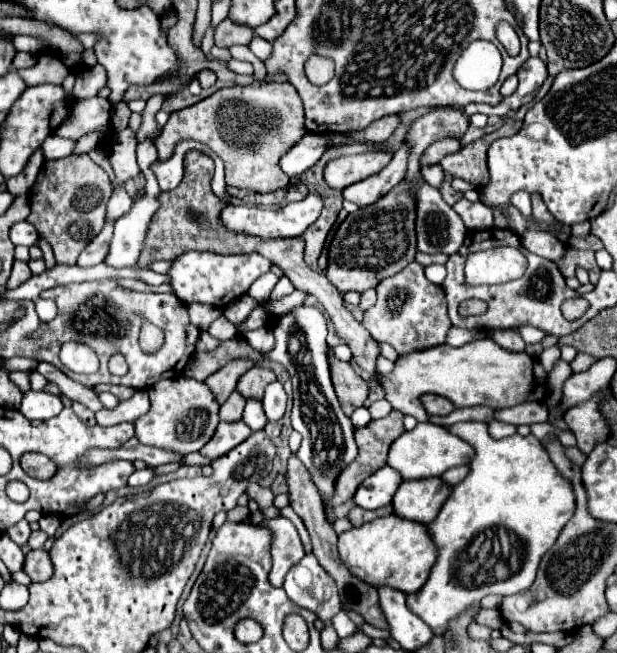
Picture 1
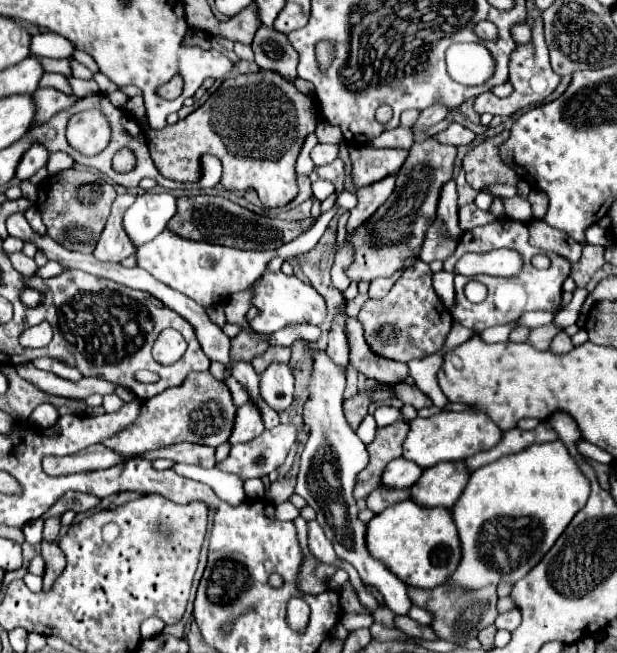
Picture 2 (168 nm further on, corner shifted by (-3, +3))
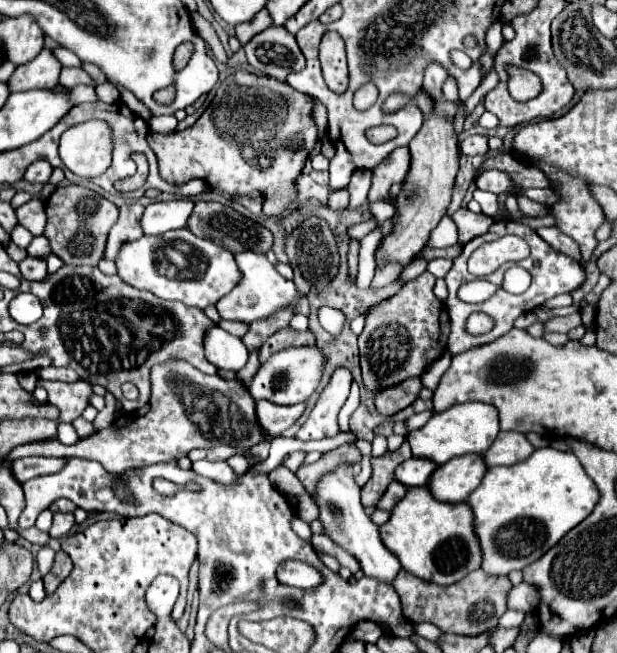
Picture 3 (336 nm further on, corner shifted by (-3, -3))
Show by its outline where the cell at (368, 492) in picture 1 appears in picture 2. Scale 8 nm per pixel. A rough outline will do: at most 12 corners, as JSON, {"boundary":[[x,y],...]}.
{"boundary":[[405,457],[385,467],[381,483],[395,489],[415,485],[423,469]]}

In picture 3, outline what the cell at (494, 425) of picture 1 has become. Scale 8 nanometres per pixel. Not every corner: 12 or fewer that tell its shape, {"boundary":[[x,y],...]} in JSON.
{"boundary":[[463,403],[407,435],[413,457],[437,465],[483,455],[497,409]]}

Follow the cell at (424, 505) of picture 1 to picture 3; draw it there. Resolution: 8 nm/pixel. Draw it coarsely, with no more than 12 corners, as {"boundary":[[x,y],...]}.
{"boundary":[[481,455],[437,467],[429,489],[443,503],[465,501],[487,471]]}

